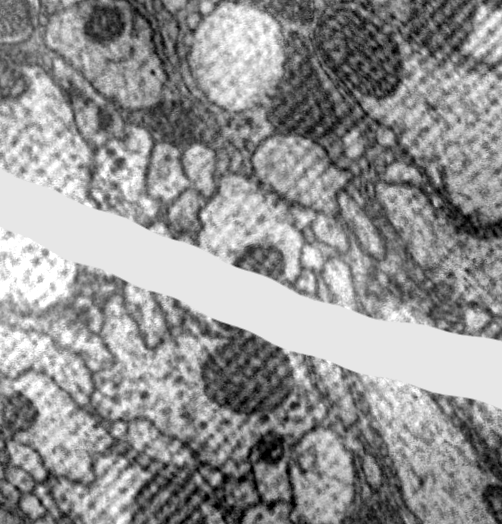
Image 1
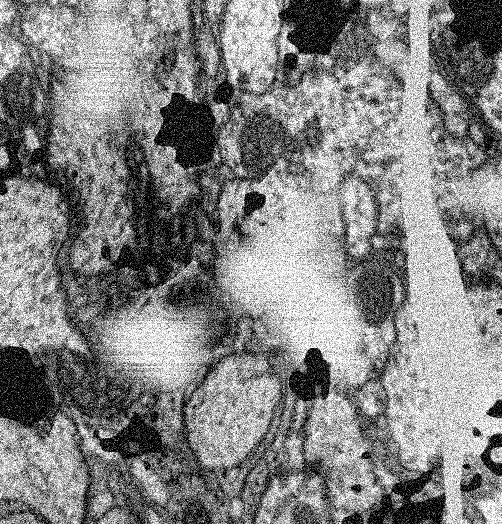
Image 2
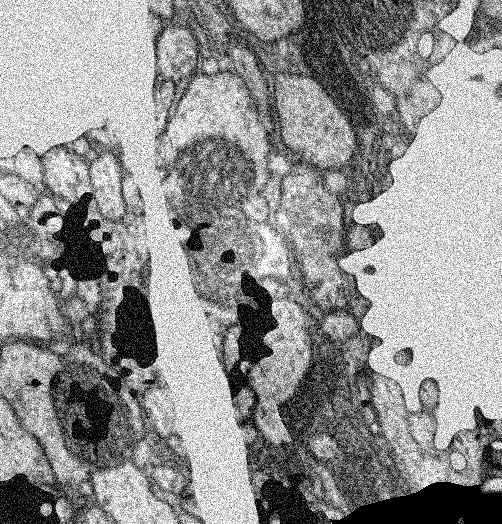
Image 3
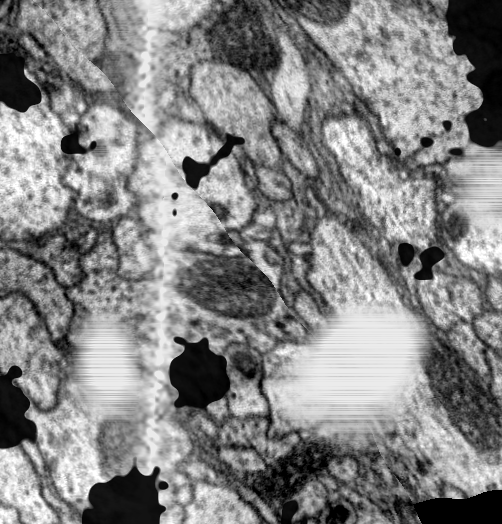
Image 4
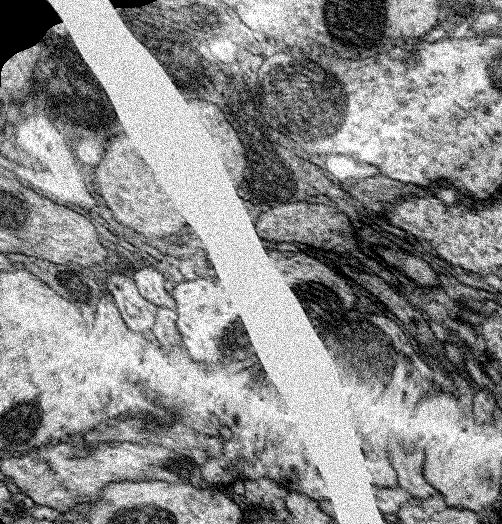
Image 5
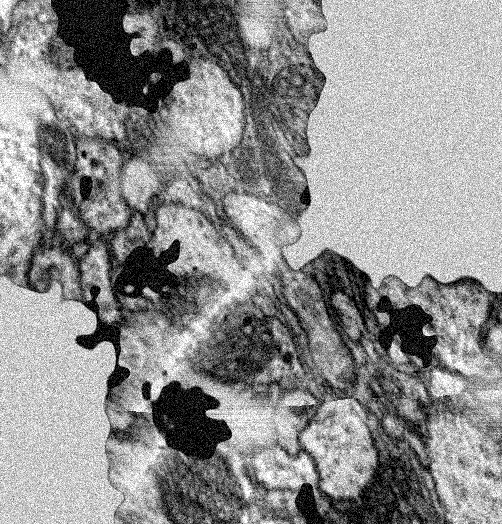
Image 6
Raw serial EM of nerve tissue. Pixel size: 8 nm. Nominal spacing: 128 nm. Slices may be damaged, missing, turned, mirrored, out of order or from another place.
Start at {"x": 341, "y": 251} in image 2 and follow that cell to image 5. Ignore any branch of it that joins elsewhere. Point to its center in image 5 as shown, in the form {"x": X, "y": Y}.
{"x": 165, "y": 329}

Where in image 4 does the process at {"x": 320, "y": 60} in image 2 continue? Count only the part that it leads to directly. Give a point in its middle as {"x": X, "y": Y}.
{"x": 217, "y": 408}

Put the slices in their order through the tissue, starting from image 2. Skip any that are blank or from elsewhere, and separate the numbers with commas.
2, 4, 1, 5, 6, 3

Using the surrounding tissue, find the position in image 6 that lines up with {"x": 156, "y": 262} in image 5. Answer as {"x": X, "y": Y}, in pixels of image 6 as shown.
{"x": 161, "y": 172}

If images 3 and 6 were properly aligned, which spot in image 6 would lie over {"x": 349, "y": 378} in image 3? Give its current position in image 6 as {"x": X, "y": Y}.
{"x": 420, "y": 469}

